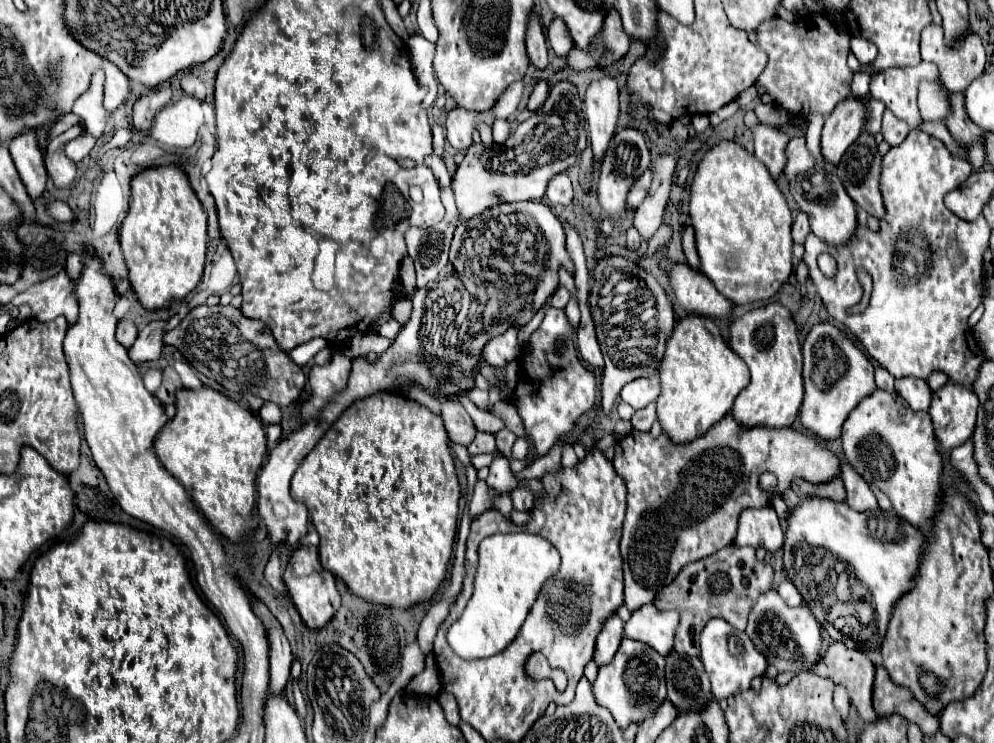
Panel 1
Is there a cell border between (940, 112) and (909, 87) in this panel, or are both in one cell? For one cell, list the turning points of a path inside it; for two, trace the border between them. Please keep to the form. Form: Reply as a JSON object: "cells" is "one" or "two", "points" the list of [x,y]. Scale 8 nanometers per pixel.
{"cells":"two","points":[[925,121],[923,120],[923,117],[921,116],[918,107],[918,95],[921,82],[932,82],[940,79]]}

